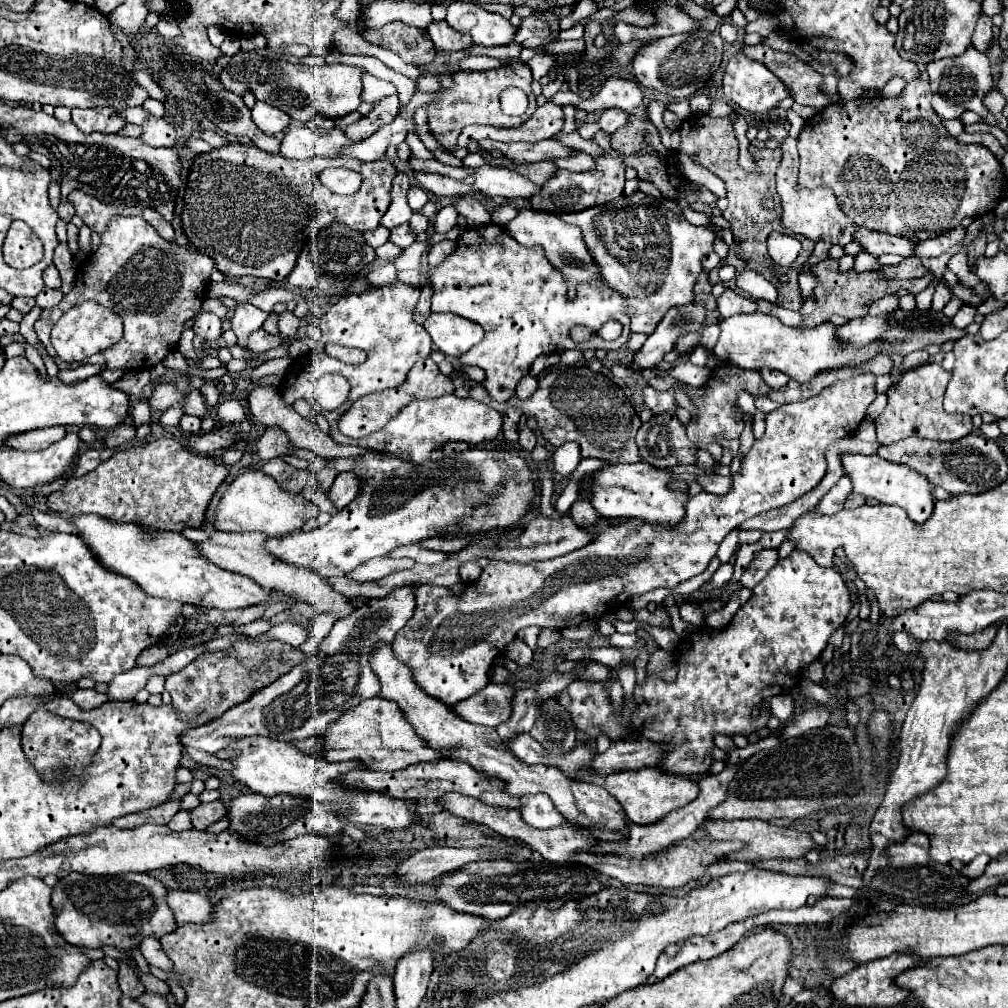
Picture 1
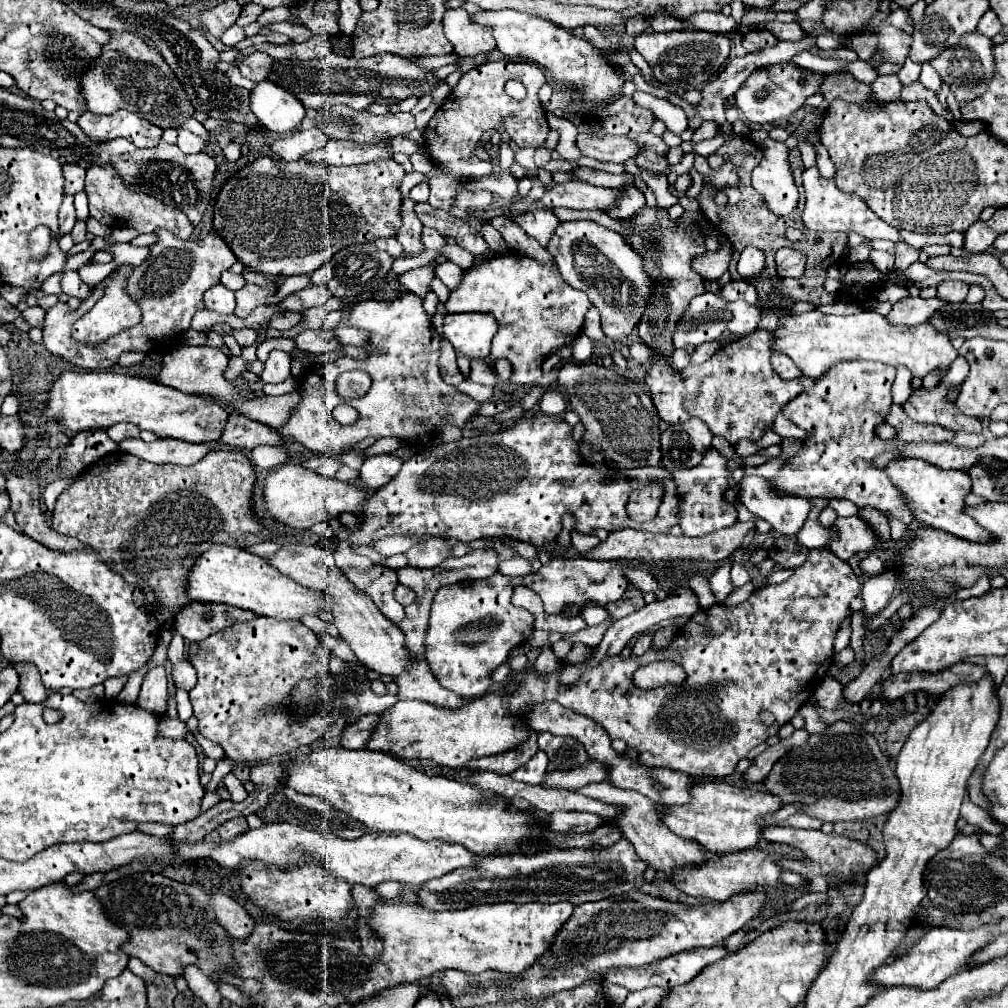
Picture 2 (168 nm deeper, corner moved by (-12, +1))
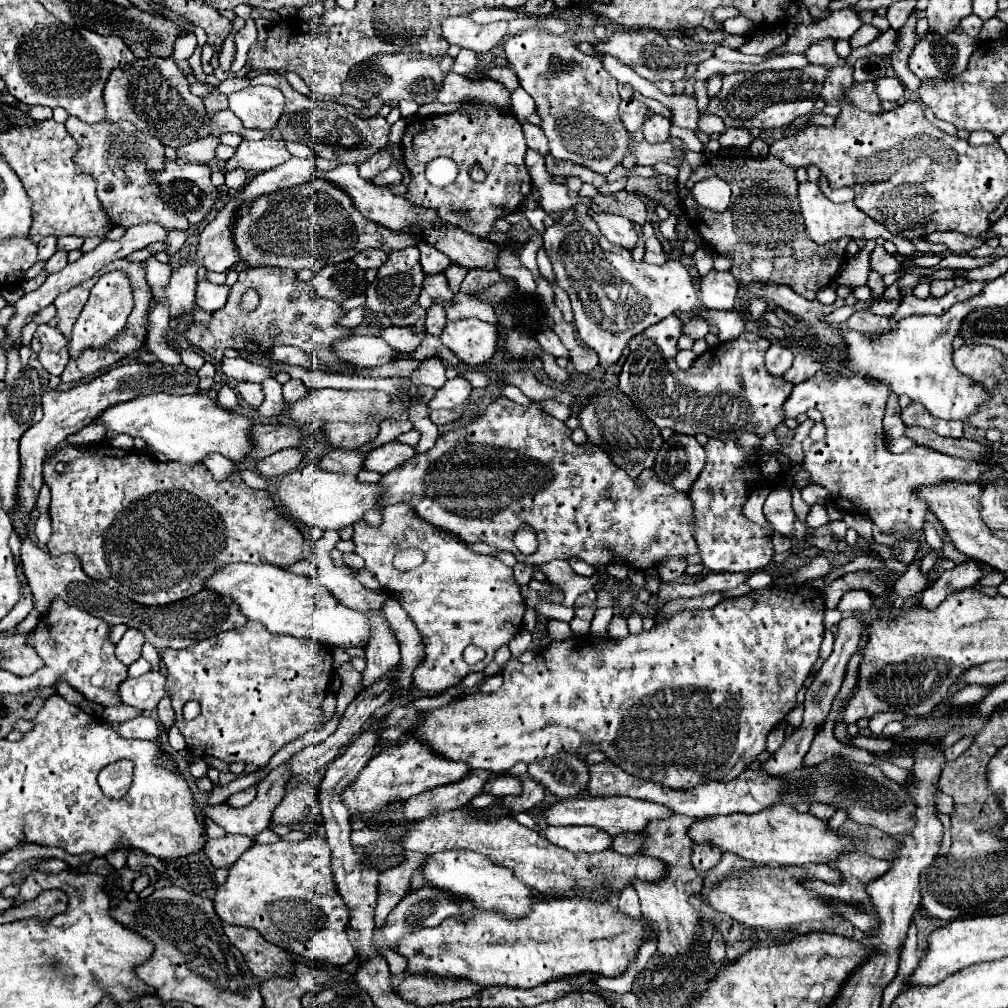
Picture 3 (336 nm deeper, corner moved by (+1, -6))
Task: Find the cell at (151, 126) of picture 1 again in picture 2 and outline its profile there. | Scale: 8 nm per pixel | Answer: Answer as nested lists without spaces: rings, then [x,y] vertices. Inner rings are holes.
[[[179,129],[179,141],[177,141],[177,147],[183,151],[183,153],[201,153],[205,149],[205,139],[193,135],[191,131],[187,129]]]

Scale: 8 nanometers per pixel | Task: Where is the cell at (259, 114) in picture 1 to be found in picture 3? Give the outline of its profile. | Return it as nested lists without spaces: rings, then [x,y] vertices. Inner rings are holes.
[[[250,86],[236,94],[228,96],[230,110],[240,118],[244,128],[256,130],[272,130],[282,112],[284,112],[284,96],[274,86]]]

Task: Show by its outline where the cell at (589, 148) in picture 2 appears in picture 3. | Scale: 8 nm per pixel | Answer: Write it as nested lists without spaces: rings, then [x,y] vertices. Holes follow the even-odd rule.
[[[630,138],[630,144],[628,144],[626,154],[628,154],[628,156],[634,156],[638,166],[654,166],[656,162],[666,162],[666,160],[672,158],[672,156],[678,156],[678,158],[680,158],[682,152],[676,150],[676,148],[672,148],[668,142],[648,144],[646,140],[636,142],[634,138]]]

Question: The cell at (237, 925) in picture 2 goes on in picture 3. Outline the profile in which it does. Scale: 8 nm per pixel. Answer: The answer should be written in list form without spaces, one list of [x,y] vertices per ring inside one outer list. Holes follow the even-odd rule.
[[[222,922],[222,928],[230,942],[242,952],[246,966],[258,976],[258,978],[270,978],[284,974],[288,976],[292,972],[290,960],[292,956],[280,950],[278,946],[266,942],[258,930],[254,928],[244,928],[244,926],[234,926]]]

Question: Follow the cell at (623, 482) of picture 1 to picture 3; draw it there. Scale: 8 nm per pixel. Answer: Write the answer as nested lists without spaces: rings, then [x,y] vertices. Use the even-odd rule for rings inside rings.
[[[708,440],[706,466],[688,490],[694,506],[694,540],[702,564],[714,572],[758,572],[772,558],[772,528],[764,530],[742,516],[742,504],[752,494],[756,482],[768,472],[780,472],[776,456],[760,448],[742,448],[736,440]]]

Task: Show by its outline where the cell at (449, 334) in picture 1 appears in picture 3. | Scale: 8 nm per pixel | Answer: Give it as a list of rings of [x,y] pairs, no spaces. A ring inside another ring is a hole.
[[[478,318],[446,322],[440,340],[458,356],[462,364],[472,368],[488,362],[500,348],[496,328]]]

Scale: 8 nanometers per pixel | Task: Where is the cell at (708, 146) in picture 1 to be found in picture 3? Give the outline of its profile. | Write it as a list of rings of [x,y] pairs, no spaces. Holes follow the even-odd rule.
[[[726,158],[726,164],[706,162],[696,172],[692,172],[690,180],[686,182],[686,190],[690,190],[698,180],[710,176],[722,176],[726,182],[732,182],[732,208],[728,208],[724,214],[716,214],[696,206],[690,196],[682,196],[688,222],[692,230],[700,234],[702,242],[712,252],[732,260],[730,274],[738,278],[738,282],[778,282],[790,286],[794,292],[810,300],[816,300],[816,294],[826,288],[840,270],[848,240],[844,238],[818,246],[806,236],[796,202],[798,182],[794,170],[782,164],[778,158],[742,158],[740,168],[736,162],[730,164]],[[740,184],[746,184],[746,200],[738,200],[744,196],[738,192],[742,190]]]

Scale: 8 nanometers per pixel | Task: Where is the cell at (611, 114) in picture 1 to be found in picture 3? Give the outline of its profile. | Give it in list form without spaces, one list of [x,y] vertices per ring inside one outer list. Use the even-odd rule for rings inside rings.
[[[654,114],[648,118],[648,124],[644,124],[644,138],[648,142],[664,142],[668,138],[670,130],[670,120],[664,118],[662,114]]]

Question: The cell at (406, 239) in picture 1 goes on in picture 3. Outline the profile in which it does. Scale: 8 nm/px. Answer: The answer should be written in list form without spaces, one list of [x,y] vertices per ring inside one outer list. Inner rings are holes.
[[[418,242],[416,246],[420,250],[420,264],[426,274],[440,274],[450,266],[450,258],[444,252],[436,250],[434,246],[428,246],[422,242]]]

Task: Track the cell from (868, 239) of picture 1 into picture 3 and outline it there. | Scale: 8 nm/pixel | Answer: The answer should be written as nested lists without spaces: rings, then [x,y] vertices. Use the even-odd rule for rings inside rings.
[[[934,232],[934,234],[926,236],[926,242],[930,242],[930,244],[944,244],[950,252],[964,254],[964,252],[970,252],[970,250],[978,248],[984,240],[968,238],[968,236],[962,236],[960,232]]]

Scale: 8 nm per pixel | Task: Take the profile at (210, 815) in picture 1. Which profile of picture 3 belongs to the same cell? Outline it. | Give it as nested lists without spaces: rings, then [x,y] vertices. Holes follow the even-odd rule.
[[[226,834],[222,838],[210,838],[204,846],[206,856],[210,858],[210,862],[218,868],[224,866],[228,868],[238,856],[242,856],[242,852],[246,852],[254,842],[248,840],[248,836],[242,834]]]

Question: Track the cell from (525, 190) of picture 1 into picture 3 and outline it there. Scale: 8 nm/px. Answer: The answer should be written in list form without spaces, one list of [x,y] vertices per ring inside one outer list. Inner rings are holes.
[[[590,212],[592,220],[598,224],[602,236],[606,236],[612,244],[632,248],[638,240],[636,232],[632,230],[632,224],[628,218],[618,216],[618,214],[608,214],[608,212]]]

